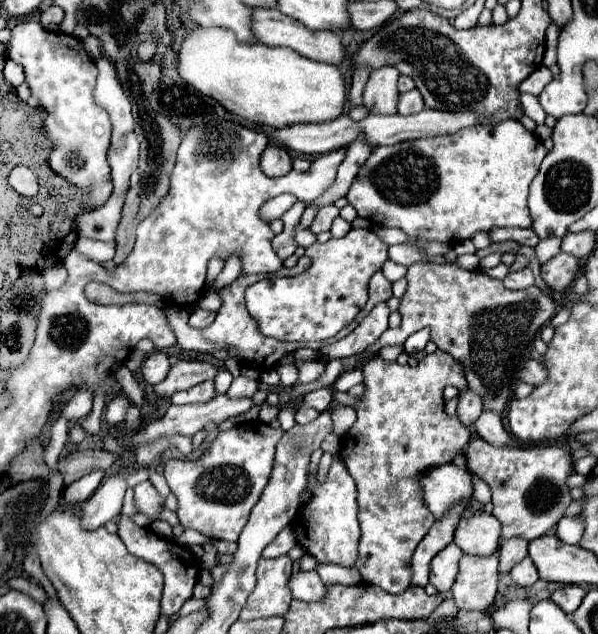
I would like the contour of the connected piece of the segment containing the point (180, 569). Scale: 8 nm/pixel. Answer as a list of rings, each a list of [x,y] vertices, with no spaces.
[[[121,515],[121,521],[119,521],[119,537],[121,541],[125,543],[127,551],[143,561],[149,561],[153,563],[157,569],[161,569],[161,573],[165,575],[165,589],[163,589],[163,599],[161,599],[161,613],[163,615],[175,615],[179,613],[181,605],[193,597],[193,587],[197,583],[197,577],[199,577],[199,571],[201,571],[201,563],[197,557],[193,557],[189,553],[187,547],[171,541],[171,539],[163,539],[159,537],[155,531],[147,531],[147,527],[139,527],[135,525],[129,517]]]

